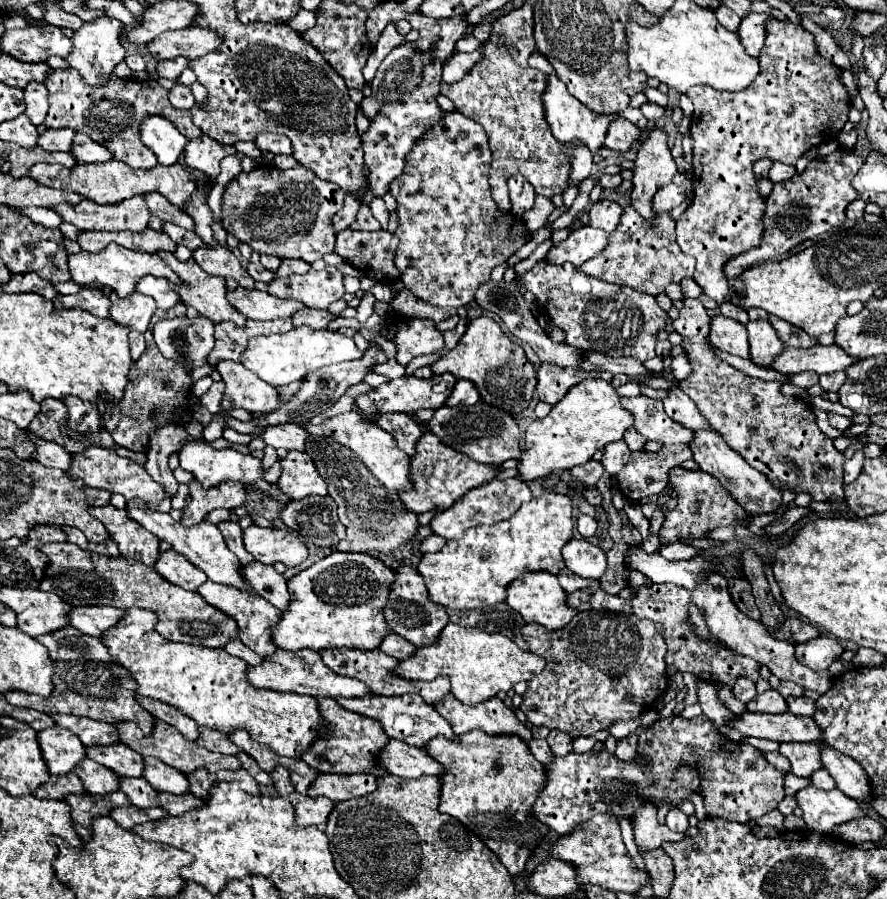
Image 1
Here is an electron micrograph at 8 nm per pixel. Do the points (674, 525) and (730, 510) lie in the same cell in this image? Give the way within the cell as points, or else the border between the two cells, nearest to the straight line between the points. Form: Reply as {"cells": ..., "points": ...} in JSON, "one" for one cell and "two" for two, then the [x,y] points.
{"cells":"one","points":[[694,518]]}

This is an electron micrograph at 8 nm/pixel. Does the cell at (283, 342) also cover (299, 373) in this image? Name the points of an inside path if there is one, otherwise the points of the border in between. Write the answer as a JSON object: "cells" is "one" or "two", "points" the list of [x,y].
{"cells":"one","points":[[290,357]]}

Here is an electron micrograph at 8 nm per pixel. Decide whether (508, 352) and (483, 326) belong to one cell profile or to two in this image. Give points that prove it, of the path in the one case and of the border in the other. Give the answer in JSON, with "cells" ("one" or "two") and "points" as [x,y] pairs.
{"cells":"one","points":[[500,354],[489,339]]}

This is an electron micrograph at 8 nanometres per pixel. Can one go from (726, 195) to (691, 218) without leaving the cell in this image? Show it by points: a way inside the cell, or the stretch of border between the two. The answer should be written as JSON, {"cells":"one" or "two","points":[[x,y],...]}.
{"cells":"one","points":[[714,208]]}

